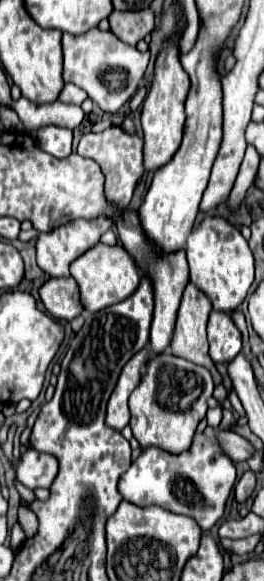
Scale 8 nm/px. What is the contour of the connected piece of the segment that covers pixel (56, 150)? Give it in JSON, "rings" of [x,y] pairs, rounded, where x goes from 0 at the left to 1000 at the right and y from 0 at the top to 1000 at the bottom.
{"rings":[[[174,215],[129,225],[129,243],[159,260],[250,274],[273,263],[277,227],[220,215]]]}

